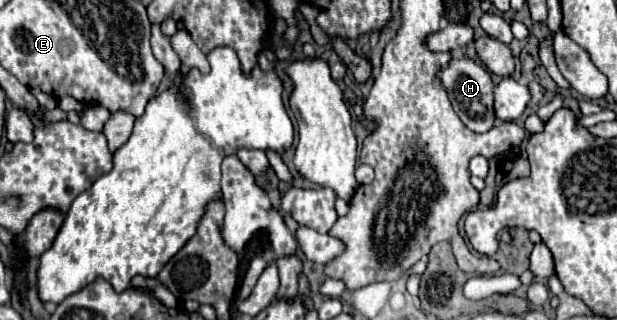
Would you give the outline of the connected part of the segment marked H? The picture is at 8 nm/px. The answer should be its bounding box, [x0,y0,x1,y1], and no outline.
[439,59,495,133]

